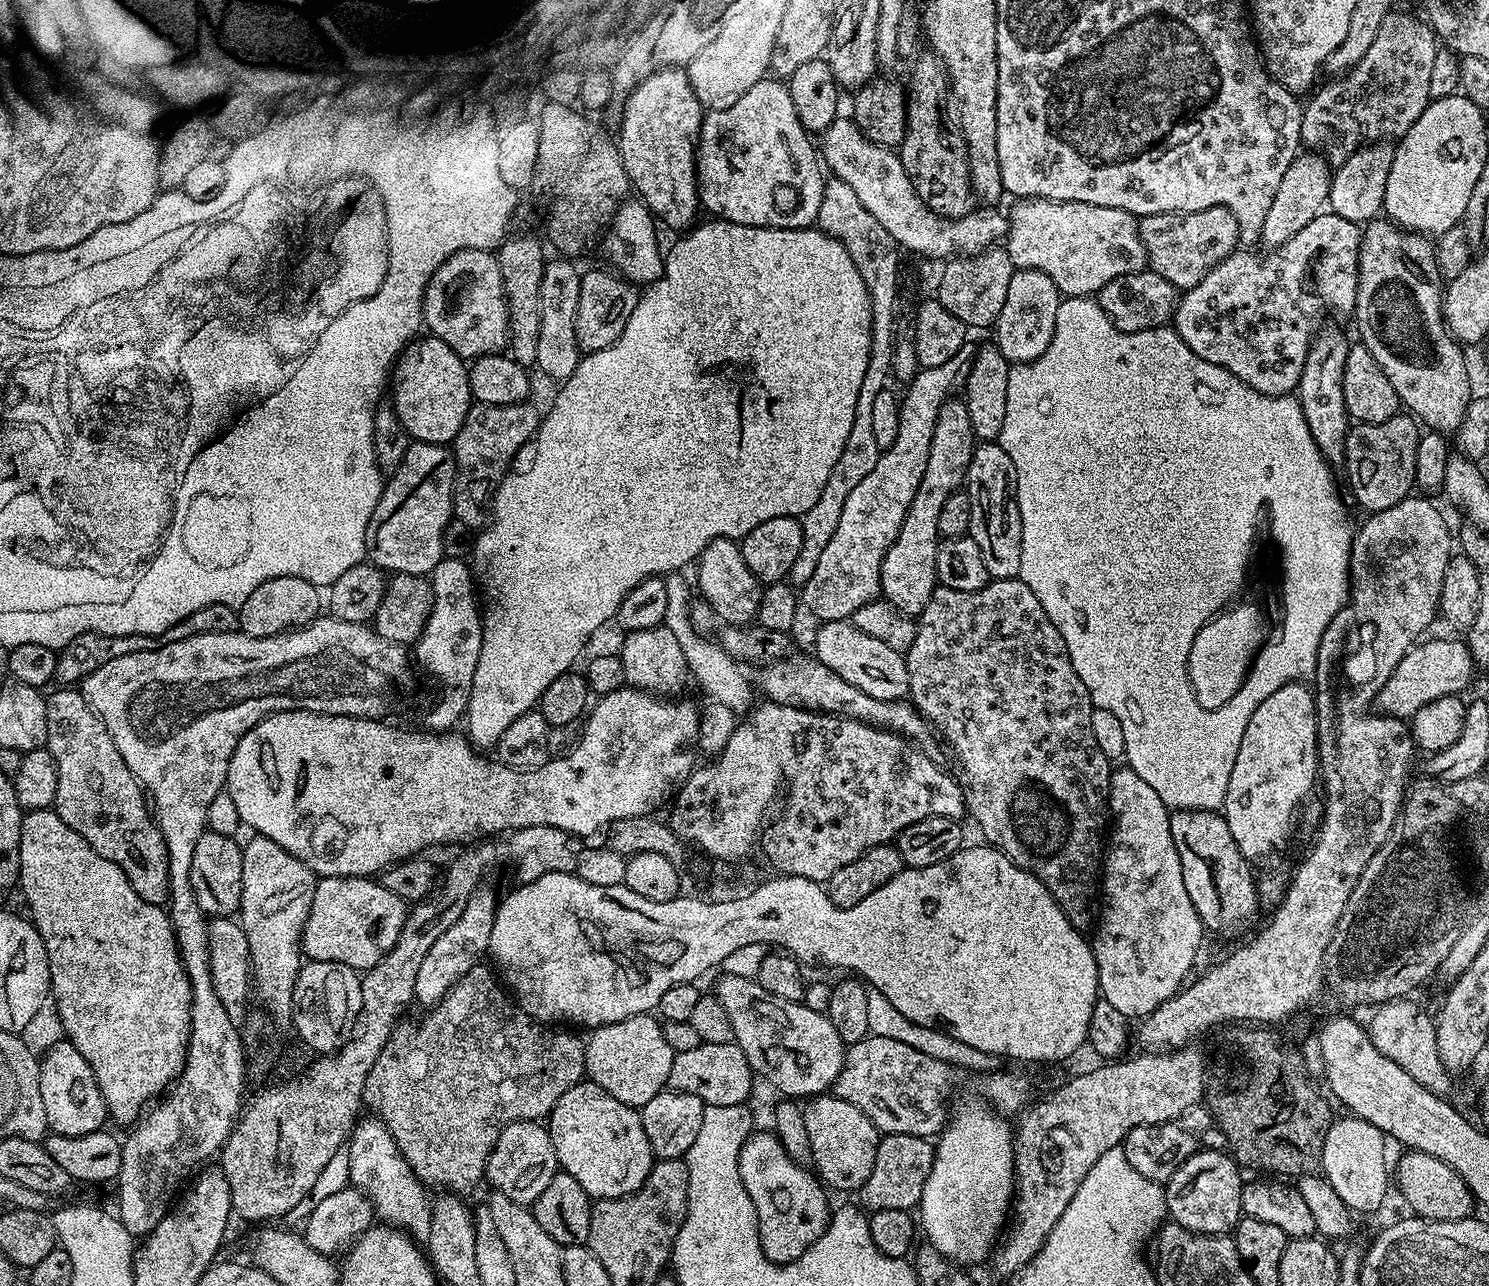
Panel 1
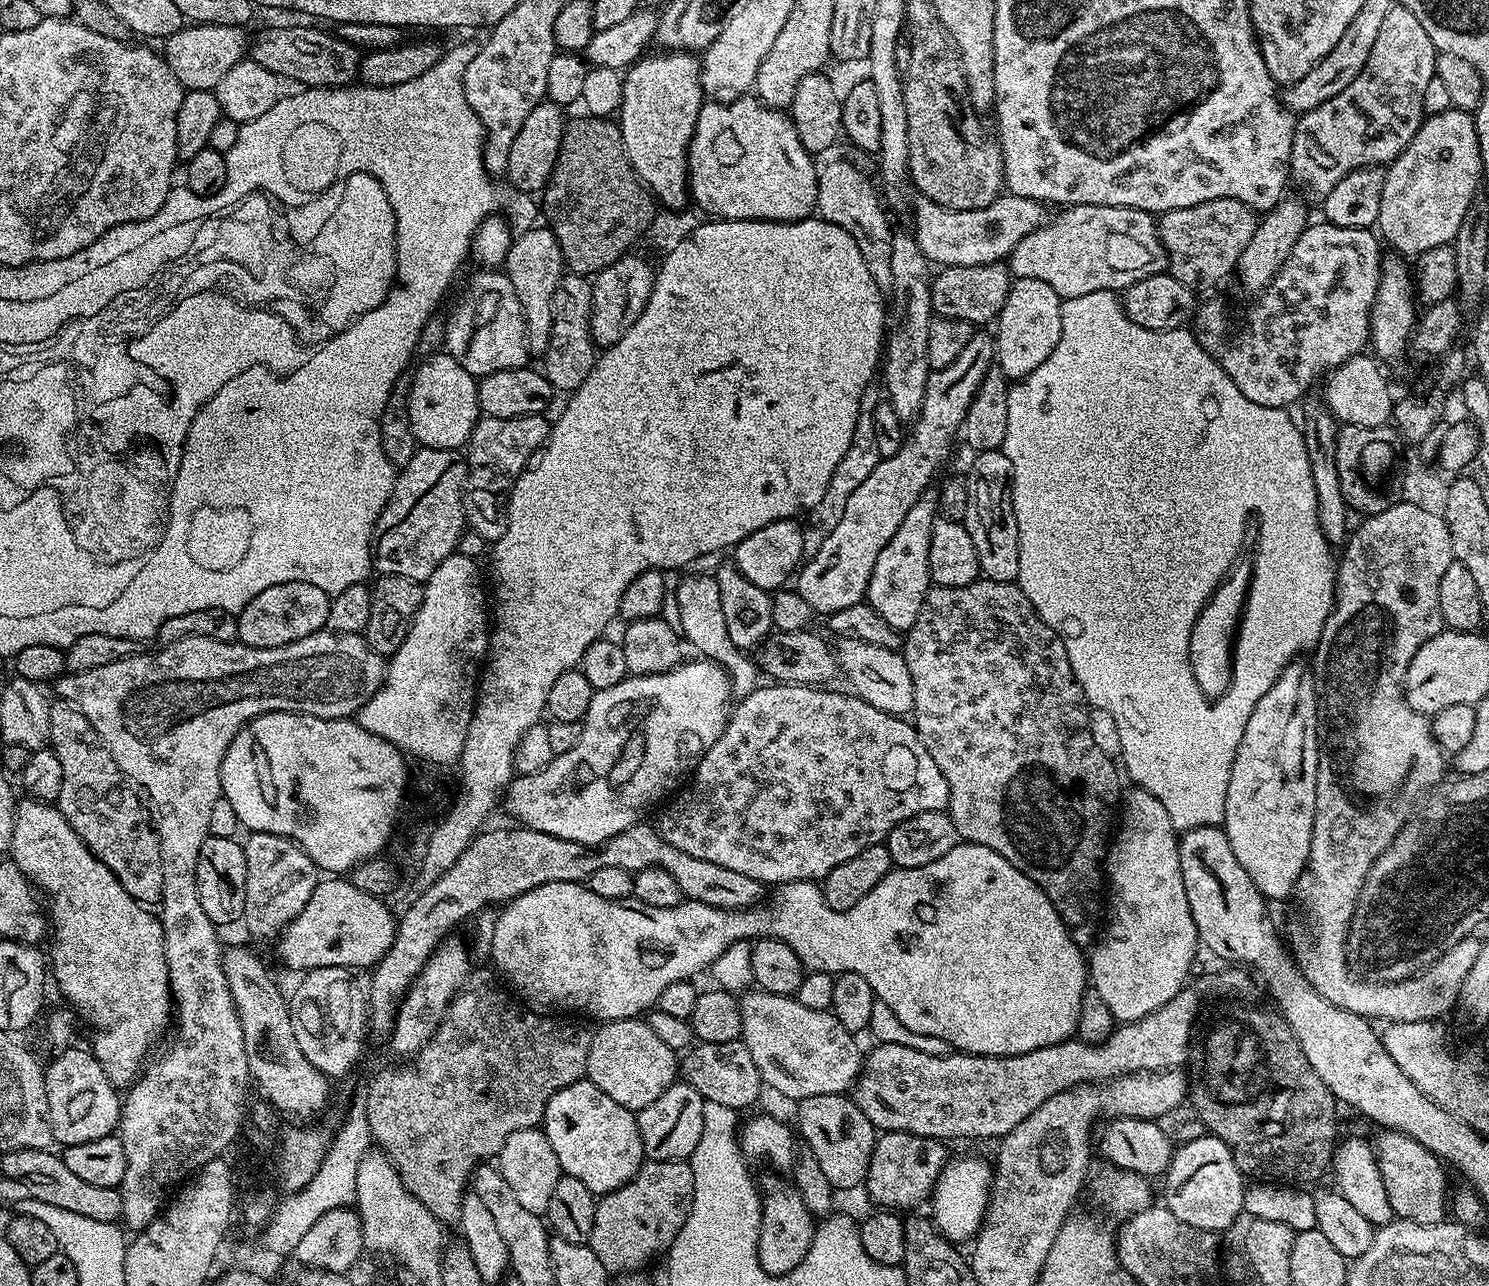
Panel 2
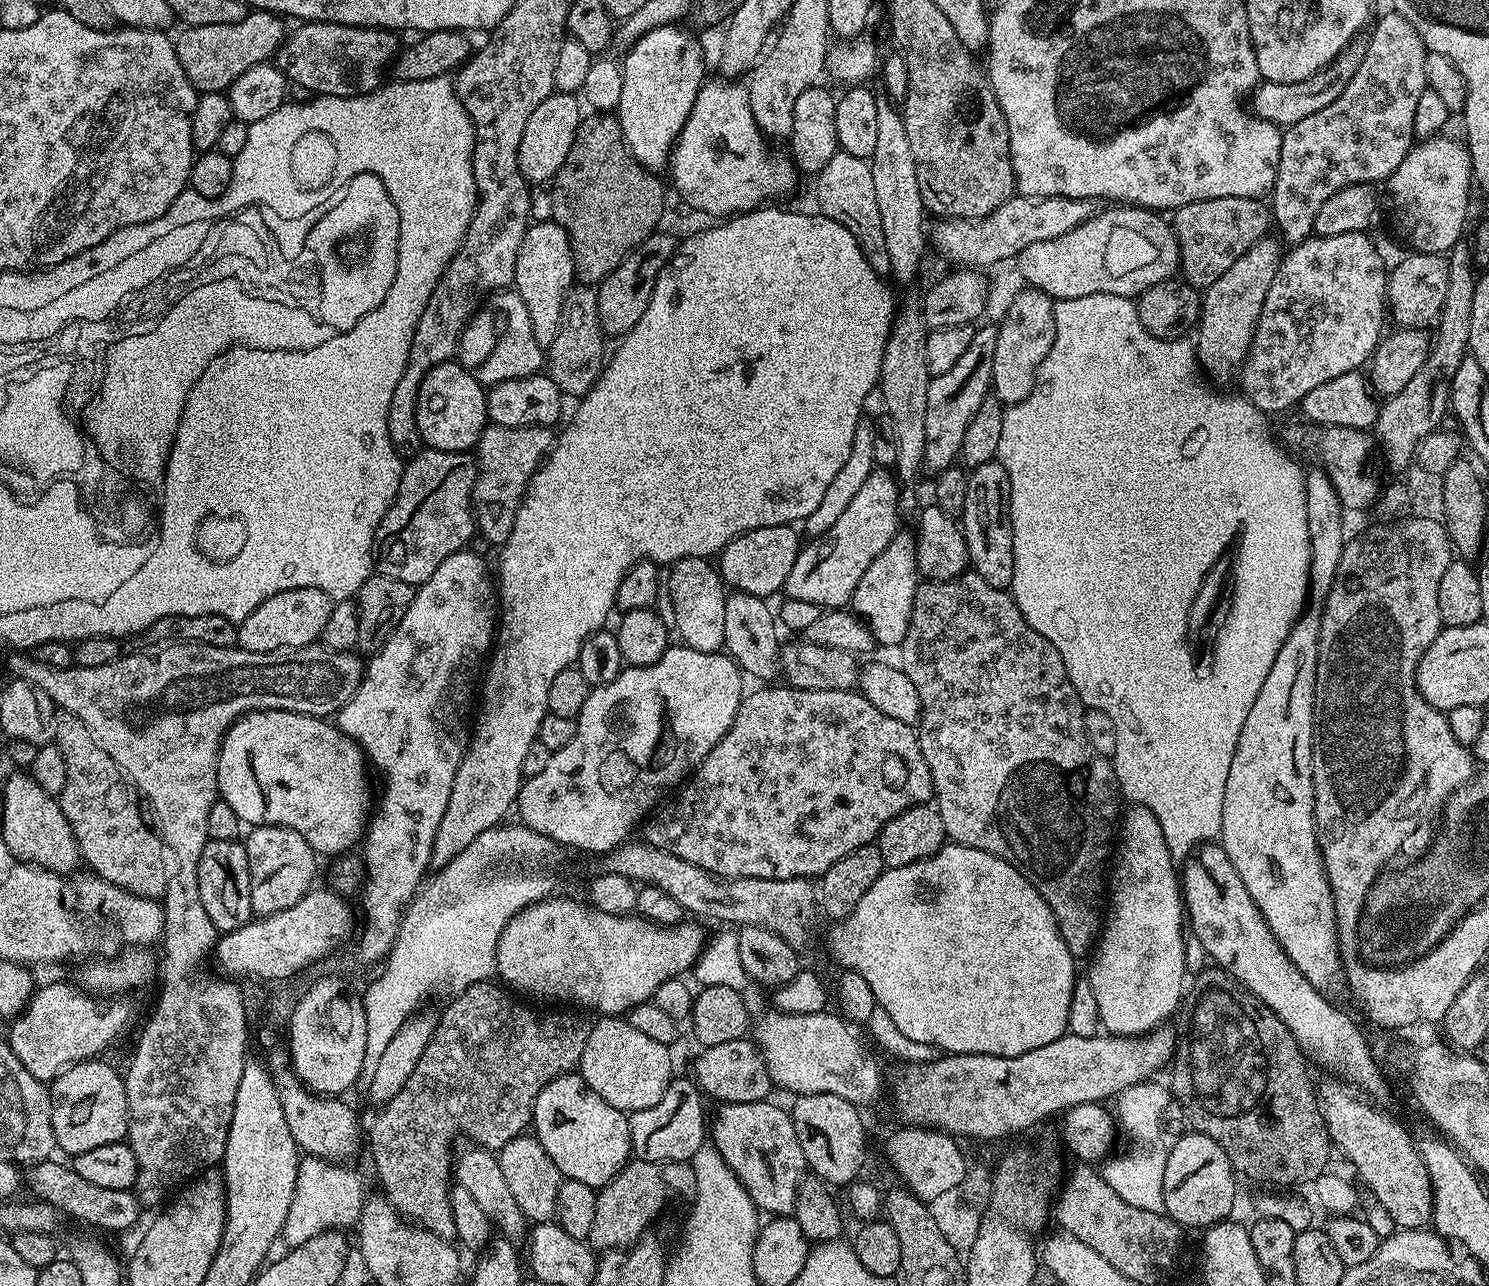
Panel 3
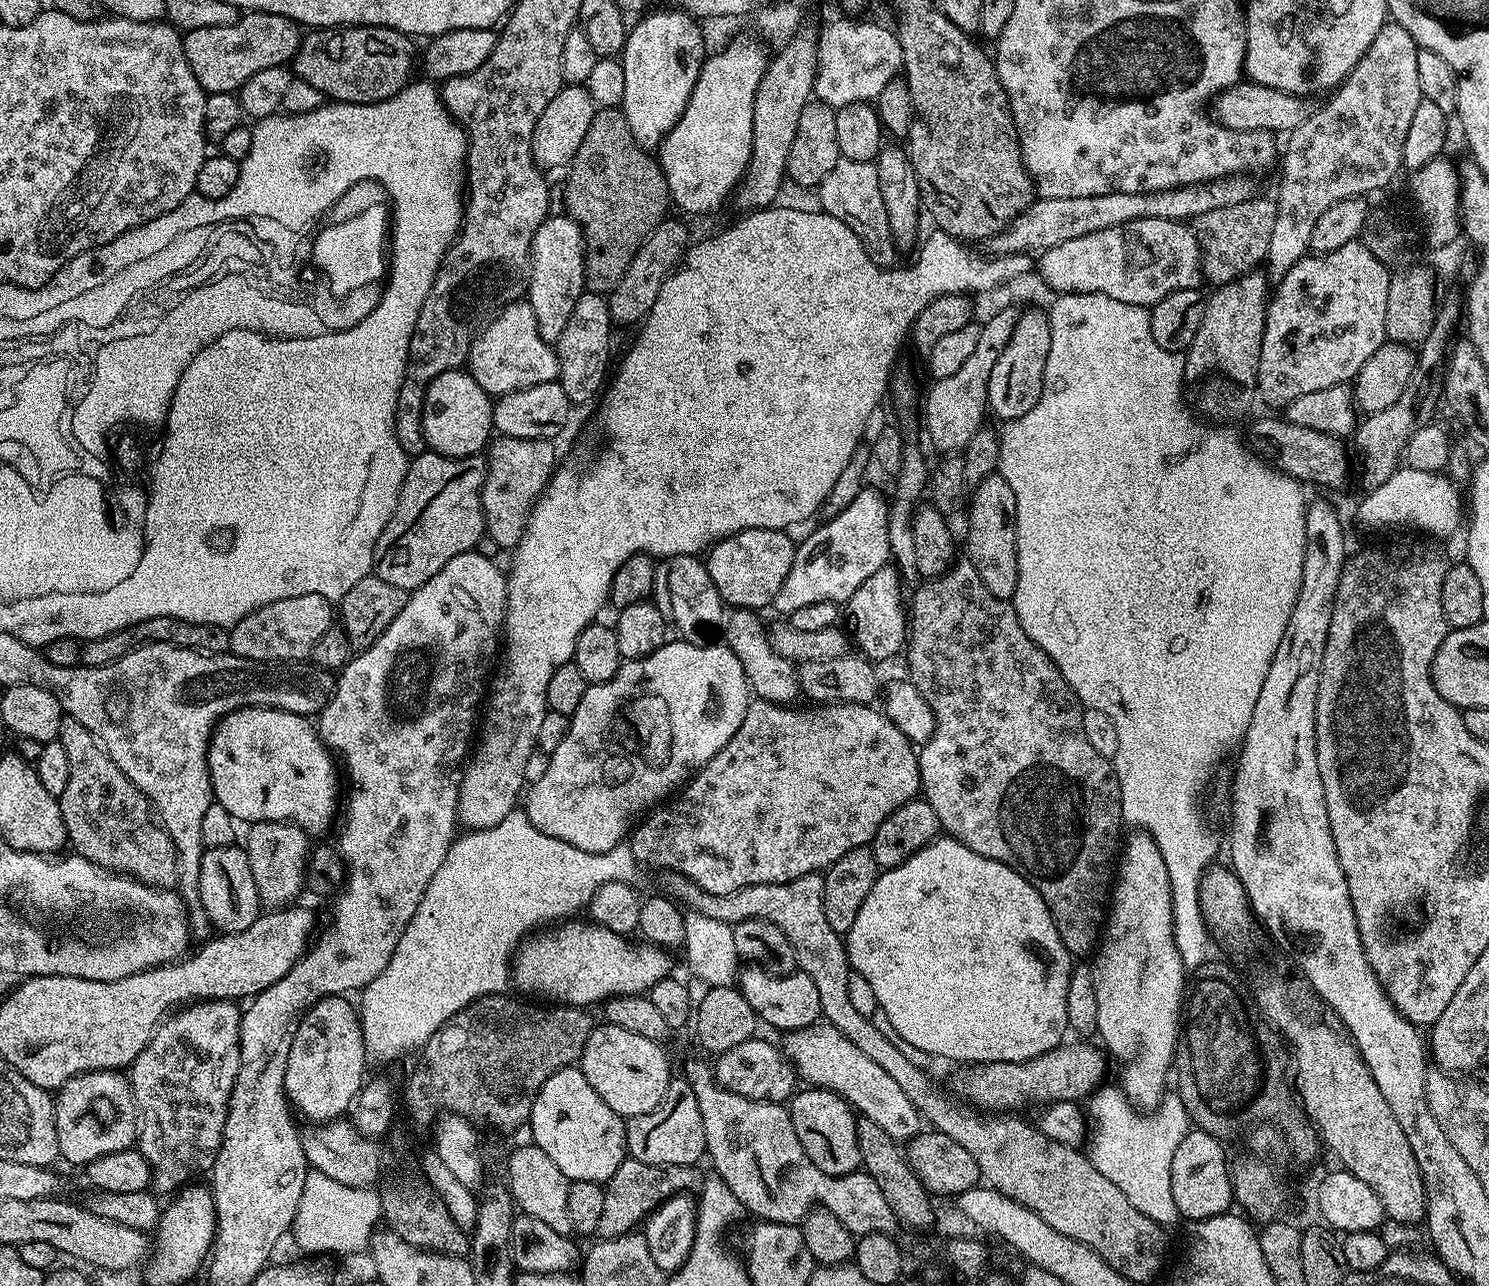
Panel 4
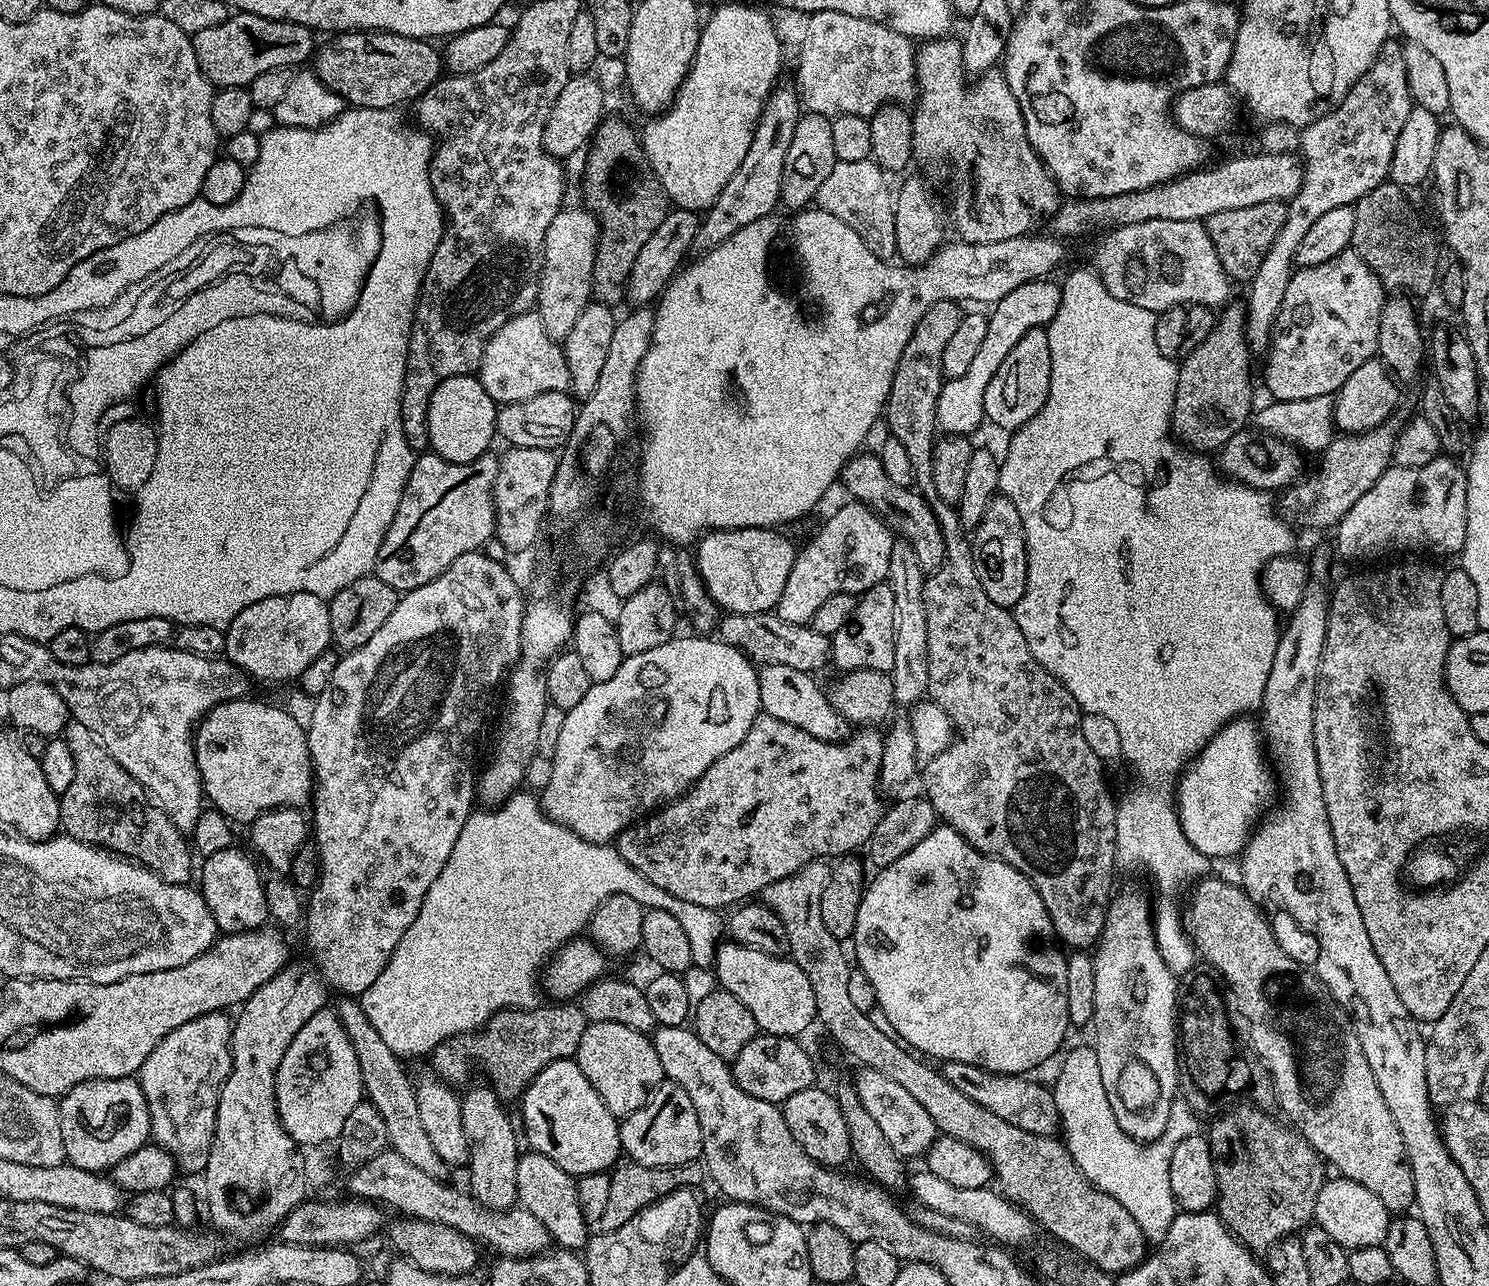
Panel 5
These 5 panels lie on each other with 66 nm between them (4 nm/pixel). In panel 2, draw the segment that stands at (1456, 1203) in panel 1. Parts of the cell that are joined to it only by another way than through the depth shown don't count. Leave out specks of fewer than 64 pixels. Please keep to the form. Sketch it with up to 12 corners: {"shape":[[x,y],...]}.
{"shape":[[1387,1130],[1374,1149],[1393,1217],[1445,1223],[1445,1165]]}

